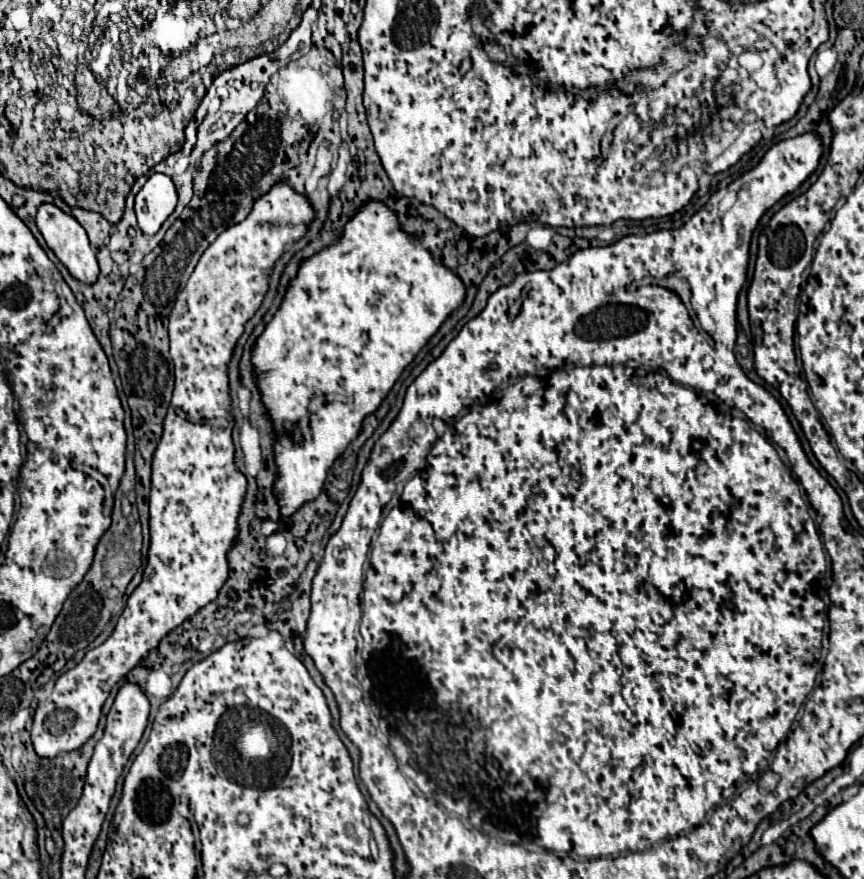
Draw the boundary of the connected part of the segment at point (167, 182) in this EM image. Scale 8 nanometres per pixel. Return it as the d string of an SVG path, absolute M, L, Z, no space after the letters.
M152 174L136 194L136 218L144 234L156 234L162 222L174 212L178 194L174 182L166 174Z

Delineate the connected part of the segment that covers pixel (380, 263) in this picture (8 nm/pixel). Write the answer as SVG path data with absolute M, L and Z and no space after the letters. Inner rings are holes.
M374 200L348 220L336 244L300 264L298 276L290 282L282 306L252 350L252 364L258 374L262 400L278 428L274 454L280 478L274 484L274 494L278 496L282 516L294 514L304 502L320 494L330 466L346 450L352 438L358 436L364 416L380 406L402 370L432 338L446 316L464 302L464 294L462 280L436 262L432 254L422 248L418 238L410 238L398 228L394 210ZM316 394L326 398L334 396L340 402L328 402L318 412L310 414L308 402ZM306 416L312 420L308 432L298 426Z

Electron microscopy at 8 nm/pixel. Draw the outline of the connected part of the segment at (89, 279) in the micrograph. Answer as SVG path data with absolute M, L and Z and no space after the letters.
M40 204L38 206L38 214L36 214L36 226L38 230L42 232L46 244L52 248L52 252L56 254L56 258L68 268L68 272L80 280L80 282L86 282L86 284L92 284L96 282L98 278L98 262L96 262L96 254L94 250L90 248L90 242L88 242L88 236L86 236L86 230L78 224L78 220L74 220L72 214L66 214L62 212L56 204Z

